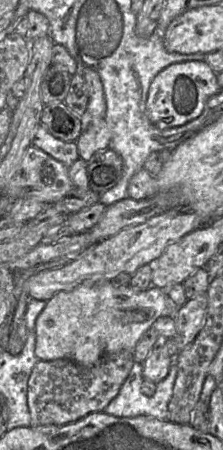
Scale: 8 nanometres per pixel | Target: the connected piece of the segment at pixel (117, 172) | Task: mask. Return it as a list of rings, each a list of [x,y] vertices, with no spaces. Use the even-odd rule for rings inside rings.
[[[113,149],[95,153],[86,163],[89,188],[99,194],[113,188],[123,176],[123,159]]]

